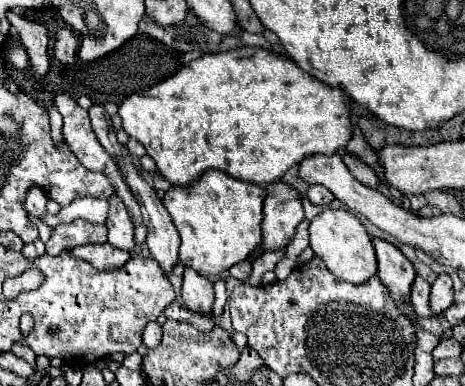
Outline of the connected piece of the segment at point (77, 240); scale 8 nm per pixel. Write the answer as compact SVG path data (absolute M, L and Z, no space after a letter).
M79 219L69 225L57 225L53 229L51 239L47 241L47 253L57 255L63 249L73 249L77 245L89 245L89 243L105 243L105 241L107 241L105 225L91 225Z

